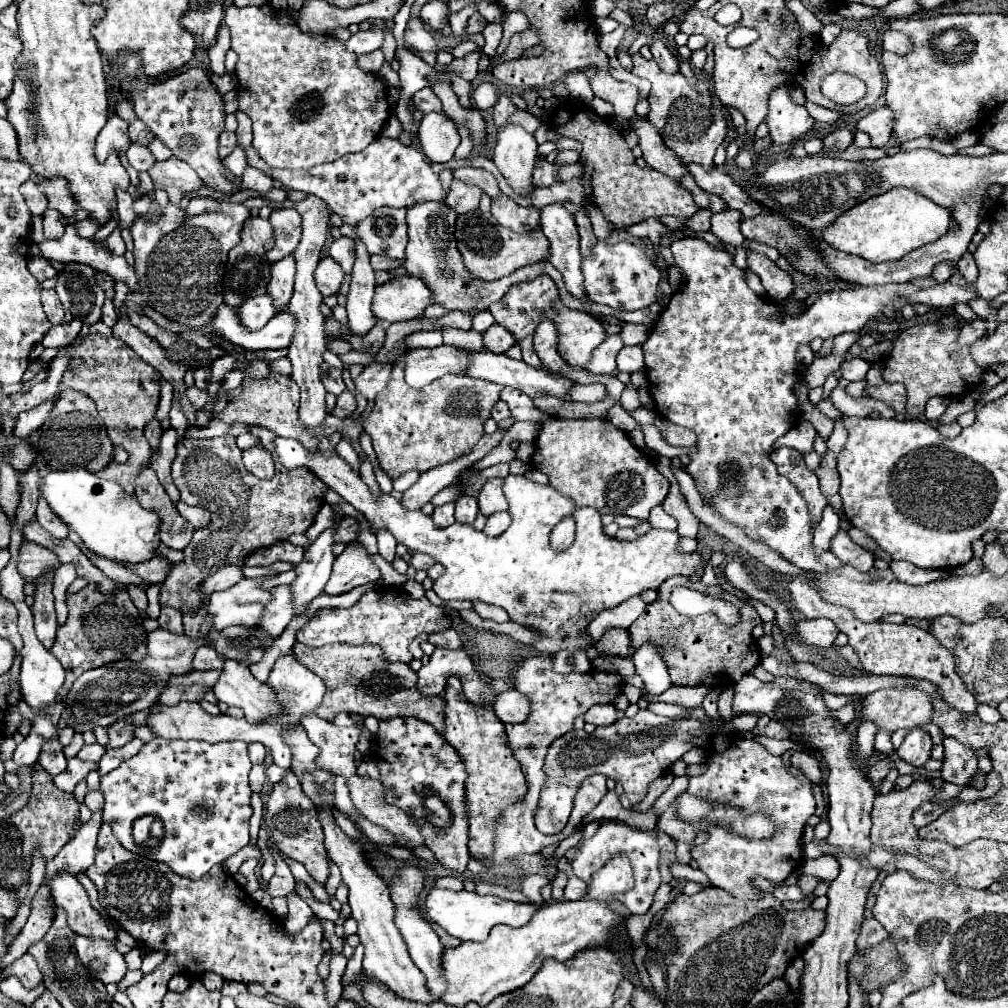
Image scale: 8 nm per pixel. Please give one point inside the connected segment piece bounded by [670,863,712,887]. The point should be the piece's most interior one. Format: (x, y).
(683, 872)

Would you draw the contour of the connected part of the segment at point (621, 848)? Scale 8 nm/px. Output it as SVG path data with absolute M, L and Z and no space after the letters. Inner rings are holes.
M606 821L600 825L600 829L596 831L596 835L592 839L586 839L574 859L572 859L572 869L574 869L574 875L578 879L582 879L584 883L590 883L594 871L598 871L600 867L606 865L606 861L610 861L610 857L618 855L618 853L624 853L628 855L628 859L632 859L632 871L634 876L634 887L622 895L618 895L618 901L622 901L630 913L634 915L644 915L650 905L652 905L652 897L656 893L656 889L660 887L662 879L660 879L660 871L658 871L658 843L656 843L656 833L650 833L650 831L638 831L638 829L632 829L624 823L616 823L616 821Z

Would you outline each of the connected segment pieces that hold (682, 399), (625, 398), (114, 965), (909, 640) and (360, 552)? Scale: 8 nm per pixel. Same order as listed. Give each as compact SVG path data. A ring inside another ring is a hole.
M694 237L676 239L672 243L672 253L676 265L684 273L686 287L680 293L672 295L668 307L658 317L648 341L642 345L646 377L650 381L650 395L654 399L656 411L660 417L676 425L684 425L698 435L698 451L694 453L694 459L690 465L686 465L686 469L694 477L700 495L710 501L710 505L724 519L736 523L750 539L766 543L804 571L830 571L828 567L820 565L814 555L810 513L806 501L768 459L774 441L798 423L798 399L792 389L800 379L800 375L794 373L798 367L796 347L802 343L810 343L814 337L828 339L846 331L860 331L870 317L882 313L884 305L894 307L894 295L908 297L912 305L924 303L930 307L952 307L956 303L968 303L978 295L974 295L970 287L950 283L936 285L932 289L918 289L912 283L834 289L820 295L802 315L786 317L778 304L756 295L748 287L746 273L734 265L734 255L730 251Z
M626 385L626 389L624 389L620 401L622 401L622 407L624 407L626 411L634 411L634 409L638 409L638 407L640 407L638 389L634 389L632 385Z
M76 937L74 941L82 965L102 983L118 983L126 973L126 961L114 945Z
M792 577L786 585L786 591L790 593L792 603L796 605L796 609L806 617L806 619L814 619L814 617L826 617L832 619L834 625L846 633L850 637L850 645L856 649L856 653L860 655L860 663L866 669L866 673L874 673L874 675L902 675L902 677L918 677L918 679L926 679L930 683L934 683L938 689L938 693L942 695L942 699L946 699L946 703L950 703L950 707L974 715L976 713L976 699L970 691L966 691L962 679L956 673L954 667L954 657L950 655L950 651L946 651L946 647L938 645L938 641L928 633L922 631L914 625L902 623L902 625L894 625L894 623L862 623L858 621L846 607L838 607L838 605L830 605L826 603L818 591L814 591L808 583L804 583L798 577Z
M364 545L360 547L346 547L340 557L336 557L332 575L326 583L328 595L342 595L352 591L358 585L366 585L372 581L378 581L380 569L372 563L370 555L366 553Z

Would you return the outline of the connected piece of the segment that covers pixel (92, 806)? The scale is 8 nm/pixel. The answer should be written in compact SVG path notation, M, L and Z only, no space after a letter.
M90 791L88 795L86 795L86 807L94 813L94 811L102 811L102 803L104 803L104 799L102 799L102 793L100 791Z

